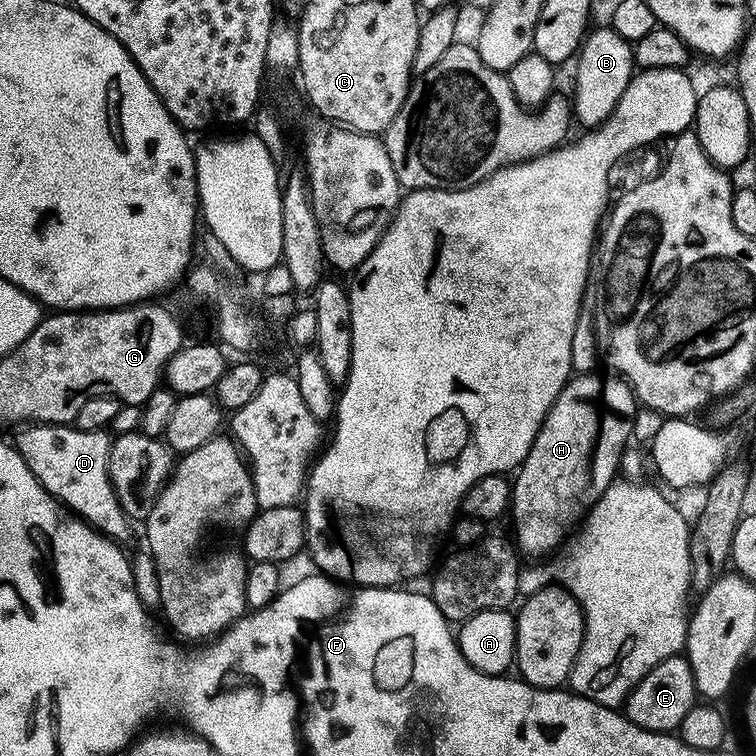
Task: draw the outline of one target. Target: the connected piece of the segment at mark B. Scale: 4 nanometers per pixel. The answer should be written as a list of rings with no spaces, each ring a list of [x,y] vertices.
[[[604,26],[591,33],[585,40],[580,55],[575,61],[576,96],[574,95],[574,120],[584,130],[595,130],[603,126],[612,117],[618,102],[622,102],[622,94],[630,86],[637,71],[636,54],[633,45],[626,42],[611,27]]]

